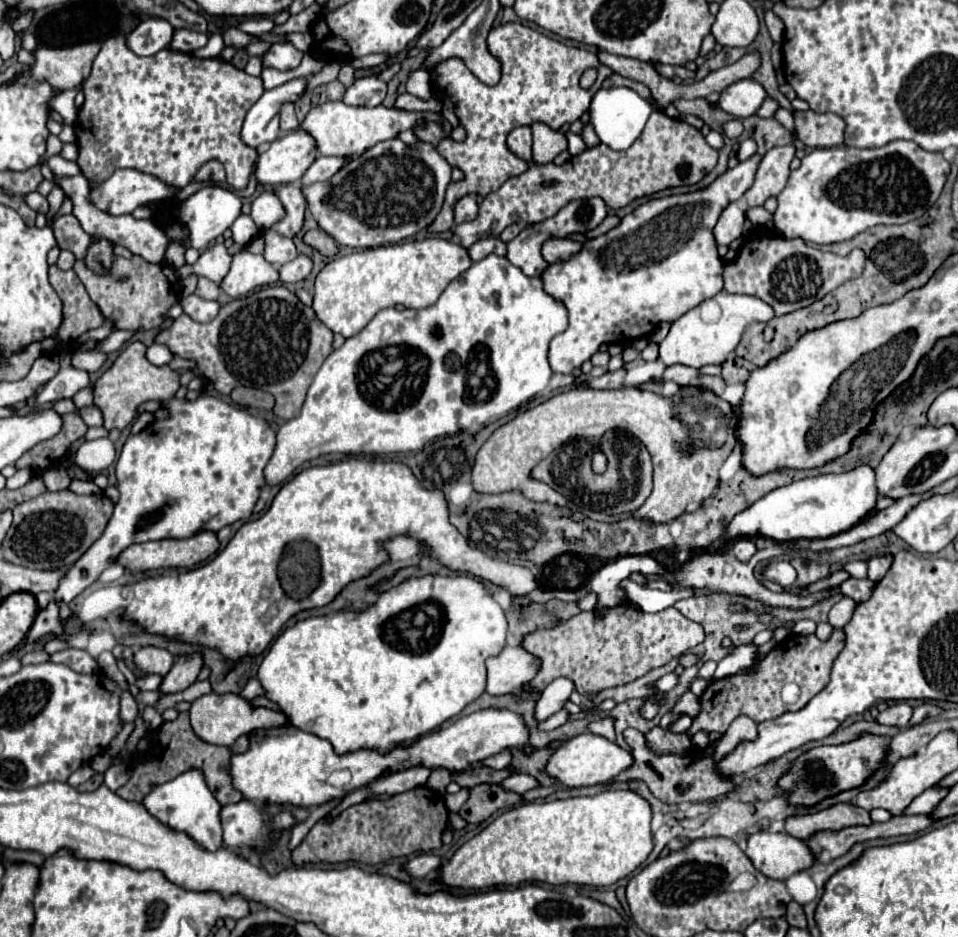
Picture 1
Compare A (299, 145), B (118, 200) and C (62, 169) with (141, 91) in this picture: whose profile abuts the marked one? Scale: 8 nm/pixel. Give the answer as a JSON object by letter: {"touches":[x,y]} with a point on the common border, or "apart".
{"A":{"touches":[256,161]},"B":{"touches":[137,171]},"C":{"touches":[78,167]}}

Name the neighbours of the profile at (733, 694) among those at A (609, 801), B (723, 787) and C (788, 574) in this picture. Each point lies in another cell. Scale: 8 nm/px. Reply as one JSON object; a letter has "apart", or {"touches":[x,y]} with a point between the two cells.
{"A":"apart","B":{"touches":[736,717]},"C":"apart"}

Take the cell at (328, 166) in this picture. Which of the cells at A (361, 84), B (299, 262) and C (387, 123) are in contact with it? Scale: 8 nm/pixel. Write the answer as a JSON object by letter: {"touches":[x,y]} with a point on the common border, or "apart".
{"A":"apart","B":"apart","C":{"touches":[332,155]}}

